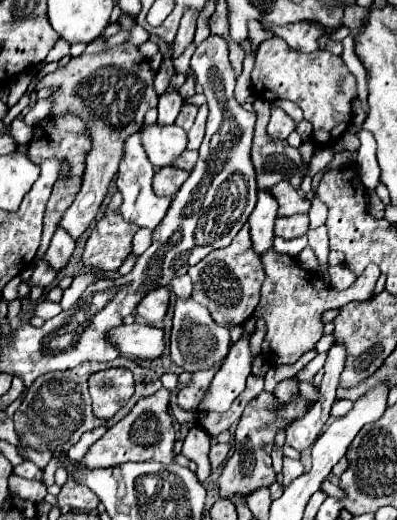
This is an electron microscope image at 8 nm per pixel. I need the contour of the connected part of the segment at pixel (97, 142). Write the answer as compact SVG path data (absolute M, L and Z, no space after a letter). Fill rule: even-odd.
M103 37L89 43L79 57L71 57L71 61L65 67L57 67L54 72L39 80L35 87L35 91L44 88L55 89L50 97L49 117L63 117L65 113L77 115L89 129L91 149L85 157L85 175L81 191L59 221L59 225L73 239L79 239L89 227L89 223L95 219L97 209L109 189L109 183L119 169L125 137L137 133L143 125L145 113L151 107L157 107L157 93L153 89L155 71L151 71L149 61L131 43L105 49L105 41L107 39Z

